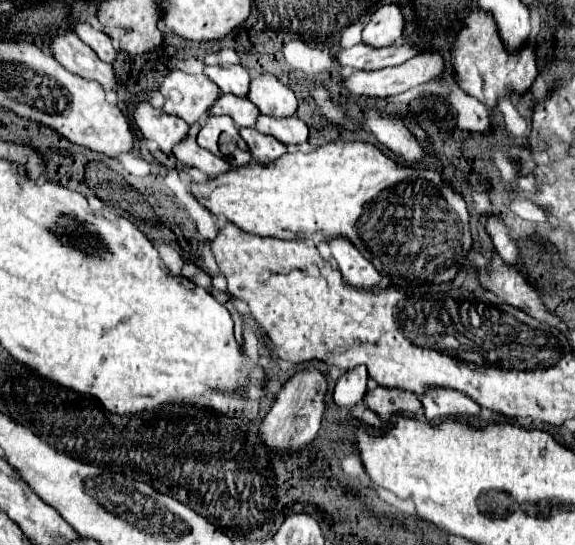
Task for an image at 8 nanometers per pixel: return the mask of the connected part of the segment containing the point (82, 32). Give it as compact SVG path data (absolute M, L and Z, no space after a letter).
M76 24L74 32L80 36L80 40L84 44L88 44L98 54L98 58L102 62L108 62L108 64L114 64L116 62L118 50L112 46L112 40L108 38L108 34L104 34L102 30L98 30L98 28L90 26L90 24Z

